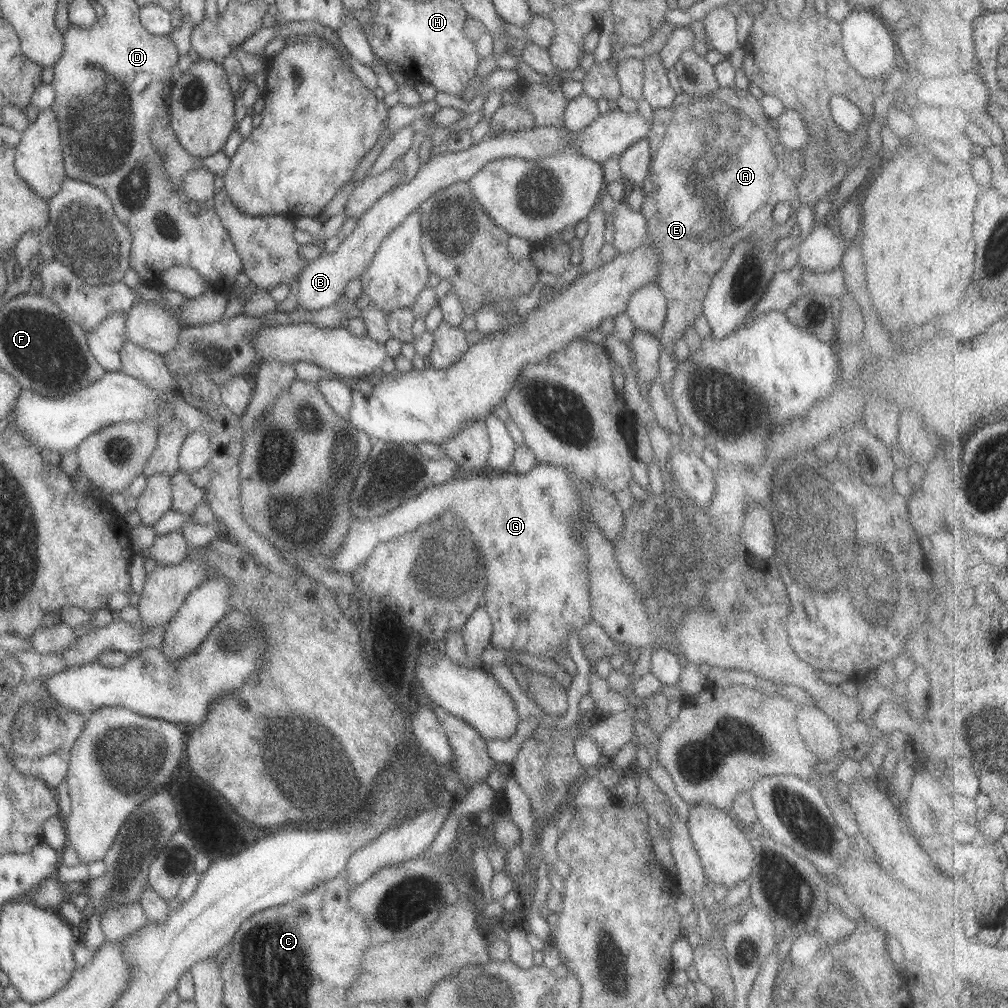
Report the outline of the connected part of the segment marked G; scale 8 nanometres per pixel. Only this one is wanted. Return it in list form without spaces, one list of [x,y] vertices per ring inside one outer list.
[[[538,462],[524,473],[506,471],[486,478],[481,471],[475,478],[450,479],[439,485],[431,485],[381,516],[372,519],[354,518],[344,534],[340,550],[326,558],[323,565],[333,569],[333,572],[337,570],[349,573],[361,565],[374,546],[415,530],[418,526],[429,524],[450,512],[462,522],[476,549],[481,552],[485,574],[481,606],[489,615],[492,625],[489,645],[526,656],[533,655],[541,660],[554,659],[559,646],[566,645],[567,637],[576,635],[592,621],[586,556],[576,539],[576,522],[582,518],[591,518],[588,506],[579,498],[571,477],[572,474],[560,466]]]

